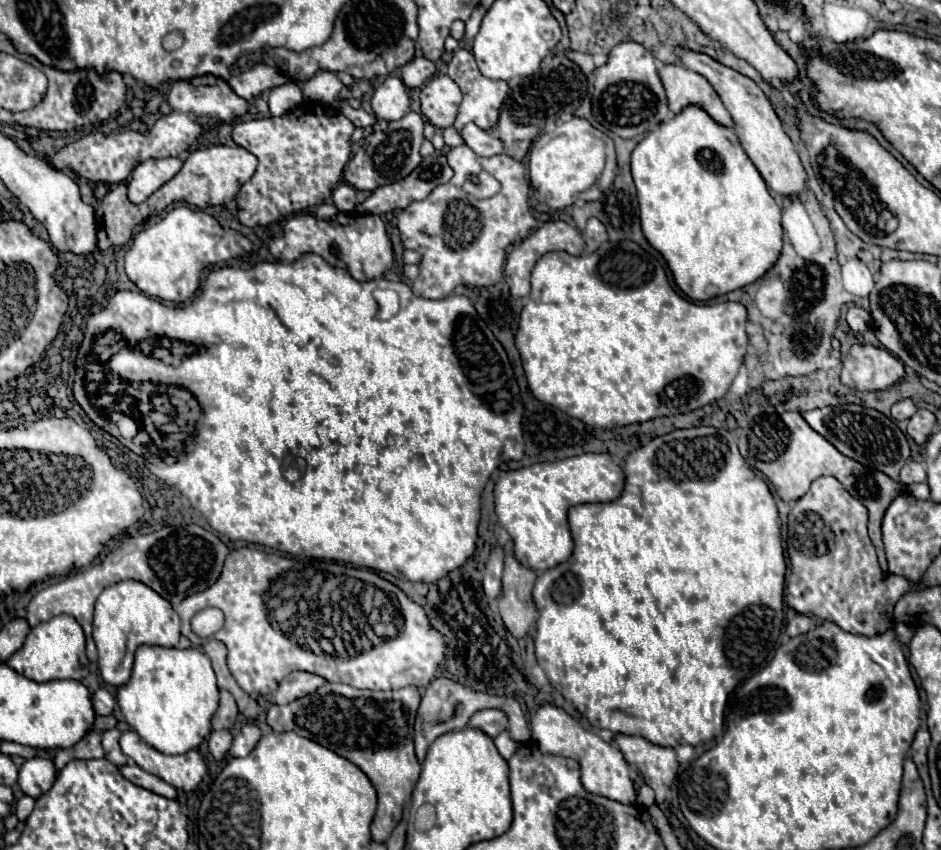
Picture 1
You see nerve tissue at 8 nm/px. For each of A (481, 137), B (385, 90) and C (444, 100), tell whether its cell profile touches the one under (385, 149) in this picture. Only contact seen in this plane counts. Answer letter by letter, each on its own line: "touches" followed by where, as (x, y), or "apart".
A: apart
B: touches (400, 118)
C: touches (422, 115)

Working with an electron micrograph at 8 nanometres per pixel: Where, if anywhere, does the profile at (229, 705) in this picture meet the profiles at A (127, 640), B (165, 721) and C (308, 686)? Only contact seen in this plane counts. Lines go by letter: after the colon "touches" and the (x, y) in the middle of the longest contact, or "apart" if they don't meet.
A: apart
B: touches (216, 710)
C: apart

